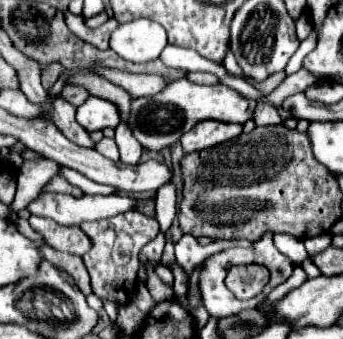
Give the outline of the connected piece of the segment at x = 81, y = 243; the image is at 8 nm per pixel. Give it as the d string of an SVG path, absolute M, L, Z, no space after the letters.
M31 216L29 224L33 226L35 232L43 236L45 244L51 246L53 250L81 256L91 248L89 238L83 234L83 230L79 230L79 226L59 226L57 222L39 216Z

